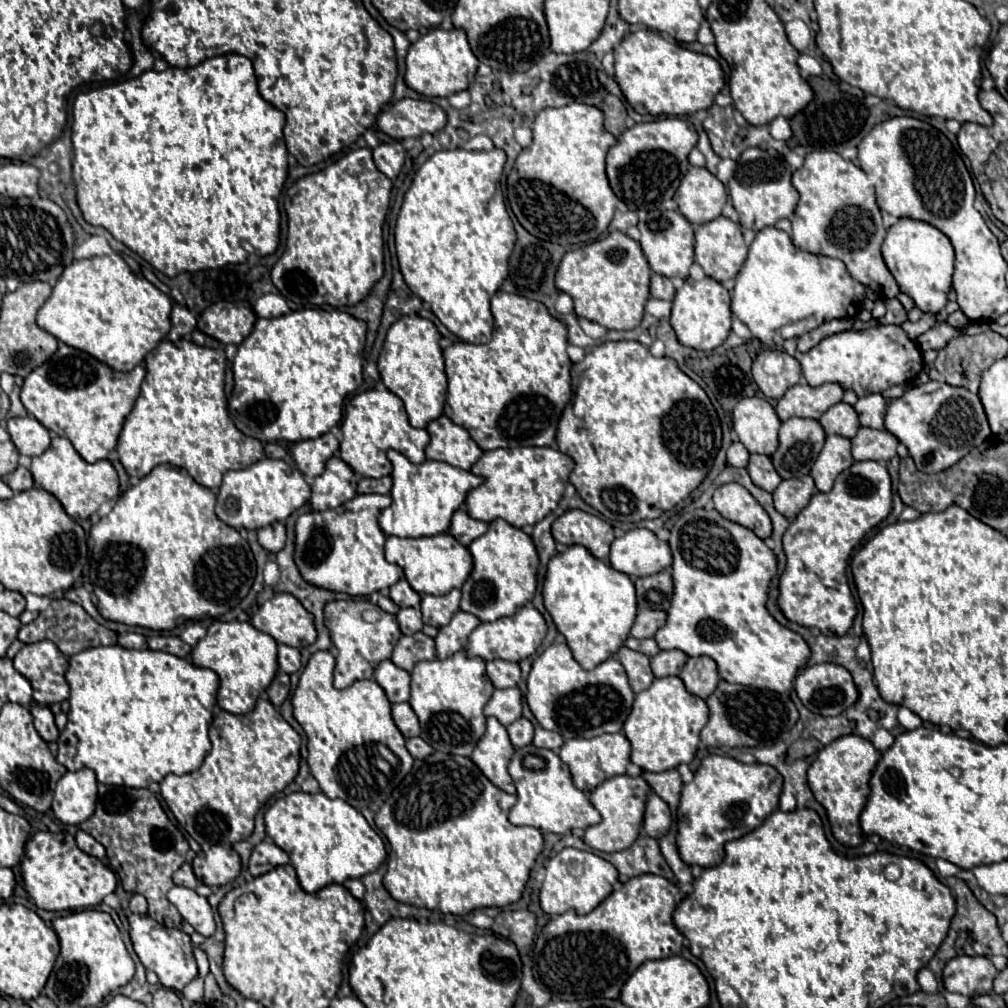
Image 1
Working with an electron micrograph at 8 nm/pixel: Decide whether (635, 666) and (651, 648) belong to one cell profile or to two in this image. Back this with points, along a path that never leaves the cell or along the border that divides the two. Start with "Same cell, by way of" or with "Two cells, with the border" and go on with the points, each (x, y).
Two cells, with the border (625, 646), (629, 647), (629, 649), (639, 651), (639, 653), (643, 653), (643, 655), (647, 655), (647, 657), (651, 658)

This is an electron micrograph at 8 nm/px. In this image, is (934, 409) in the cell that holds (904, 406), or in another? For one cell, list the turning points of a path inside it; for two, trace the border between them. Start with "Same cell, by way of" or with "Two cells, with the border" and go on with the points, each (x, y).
Same cell, by way of (913, 417)

